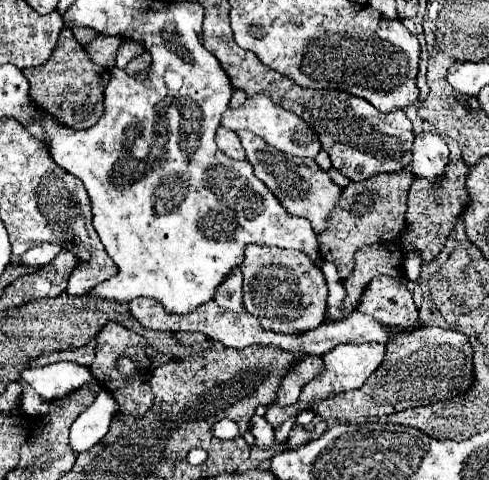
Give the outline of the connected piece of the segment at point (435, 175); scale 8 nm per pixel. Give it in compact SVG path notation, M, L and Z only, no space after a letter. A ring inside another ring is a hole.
M419 133L413 141L413 161L409 165L411 173L419 179L427 179L433 185L441 183L445 177L445 165L449 163L449 147L443 137L435 133Z

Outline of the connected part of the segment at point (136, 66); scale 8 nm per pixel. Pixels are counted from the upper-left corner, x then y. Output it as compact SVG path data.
M145 51L145 53L141 53L139 57L135 57L135 59L131 61L131 65L127 65L127 73L129 73L129 75L141 75L141 73L149 71L149 65L151 65L151 55Z

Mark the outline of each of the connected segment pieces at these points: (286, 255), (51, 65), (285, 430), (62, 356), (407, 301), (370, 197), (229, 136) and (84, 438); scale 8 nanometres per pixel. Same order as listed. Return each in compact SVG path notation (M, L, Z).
M247 245L243 263L243 307L255 315L263 329L275 333L305 333L319 327L327 311L327 287L321 271L301 251L265 245Z
M69 27L61 29L59 41L53 49L53 55L39 67L29 67L23 71L29 81L31 103L43 113L51 115L57 123L71 129L89 129L103 115L103 91L109 81L109 69L97 67L77 43Z
M291 415L281 427L277 427L277 431L275 431L275 439L277 439L277 443L285 443L287 441L287 435L289 435L289 431L295 427L295 419L297 419L297 415Z
M91 341L89 345L79 347L79 349L67 349L67 351L57 351L57 353L51 353L51 355L37 357L37 359L33 359L31 367L43 367L43 365L59 363L59 361L73 361L73 363L79 363L83 367L89 367L93 357L95 357L95 341Z
M379 275L365 289L357 311L373 315L379 323L385 323L391 329L411 329L417 323L419 315L405 285L407 281L387 279L385 275Z
M403 169L397 173L375 175L373 179L361 183L349 183L341 199L337 201L333 215L329 215L329 225L323 233L319 233L319 251L323 259L333 261L341 279L349 277L353 271L353 255L365 243L381 243L395 239L401 233L405 223L405 209L407 209L407 191L413 183L413 175Z
M219 127L217 129L217 145L231 159L237 159L237 161L245 159L245 149L241 147L241 141L237 139L235 131L231 131L227 127Z
M105 389L95 397L95 403L83 411L77 421L71 425L69 433L69 447L75 455L89 451L99 439L105 437L109 431L109 423L117 411L117 403L113 403L111 395L105 395Z

